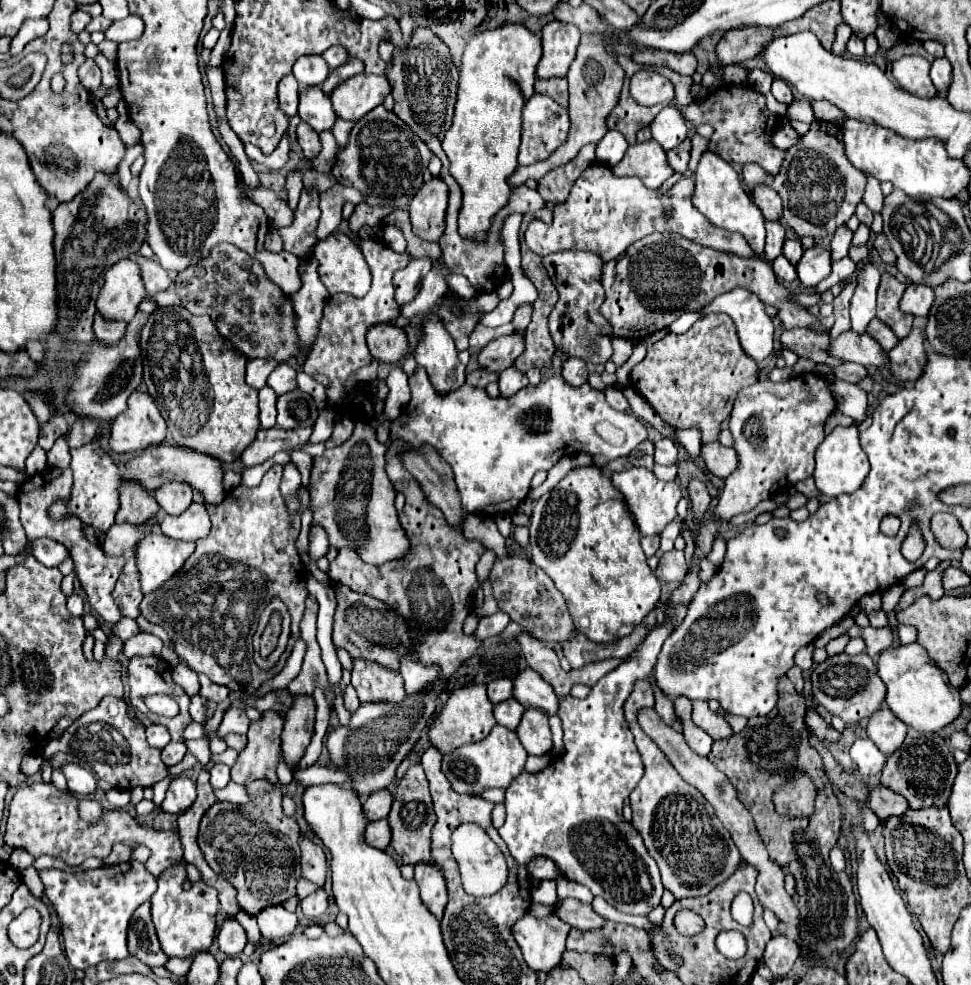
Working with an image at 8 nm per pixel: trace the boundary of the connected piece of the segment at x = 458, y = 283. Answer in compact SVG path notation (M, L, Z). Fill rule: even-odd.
M446 274L446 282L448 282L448 288L452 290L452 292L456 292L458 296L462 296L462 298L466 298L466 300L470 300L474 294L476 294L476 290L472 288L472 284L462 276L462 274Z

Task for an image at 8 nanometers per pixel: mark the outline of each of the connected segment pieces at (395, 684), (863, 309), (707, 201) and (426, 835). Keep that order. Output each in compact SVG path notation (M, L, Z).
M364 658L352 662L352 686L356 688L360 702L402 702L406 698L400 672Z
M864 262L862 272L856 276L856 288L850 302L852 330L864 332L868 322L876 316L876 290L880 284L880 272L874 264Z
M708 150L700 158L700 164L696 168L694 180L696 180L696 188L694 188L694 194L692 194L692 204L714 226L742 234L746 238L746 242L750 244L750 248L754 252L762 254L762 250L764 250L764 238L766 238L766 230L764 230L764 222L766 220L764 220L760 208L752 202L752 198L746 192L746 188L742 186L738 172L724 158L718 158L716 152Z
M412 764L406 774L400 778L392 802L392 810L388 814L388 822L392 828L392 848L402 856L402 864L416 866L420 862L430 862L430 832L436 822L436 814L432 808L432 798L428 790L428 780L420 764Z

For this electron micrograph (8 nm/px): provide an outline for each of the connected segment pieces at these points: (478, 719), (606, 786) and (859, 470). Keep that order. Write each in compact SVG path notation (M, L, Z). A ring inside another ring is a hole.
M474 684L474 686L464 686L464 688L454 690L450 694L444 710L438 714L434 726L428 730L430 744L436 746L438 750L442 750L444 754L448 754L464 744L484 740L496 724L492 708L494 708L494 704L488 700L484 684Z
M656 624L652 632L644 638L638 650L630 656L628 662L606 674L600 682L591 688L584 700L566 696L560 700L558 716L564 728L564 754L556 758L546 770L538 774L522 772L506 790L506 822L500 826L500 836L506 842L510 854L518 864L528 864L536 856L544 856L556 862L562 876L572 882L584 884L592 890L594 896L602 896L618 912L646 916L662 900L662 880L656 860L648 854L640 834L630 822L624 822L622 808L626 796L636 788L638 780L644 774L642 758L638 756L634 736L628 730L624 718L624 702L632 692L632 684L638 678L646 678L656 666L660 648L664 640L672 634L672 624Z
M848 426L848 428L834 428L824 442L818 446L816 450L816 470L814 470L814 480L818 490L828 496L828 498L836 498L840 494L848 494L848 492L856 492L866 476L870 472L870 462L860 446L860 432L858 426Z

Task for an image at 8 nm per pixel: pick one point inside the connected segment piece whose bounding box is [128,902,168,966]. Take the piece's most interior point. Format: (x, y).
(142, 942)

